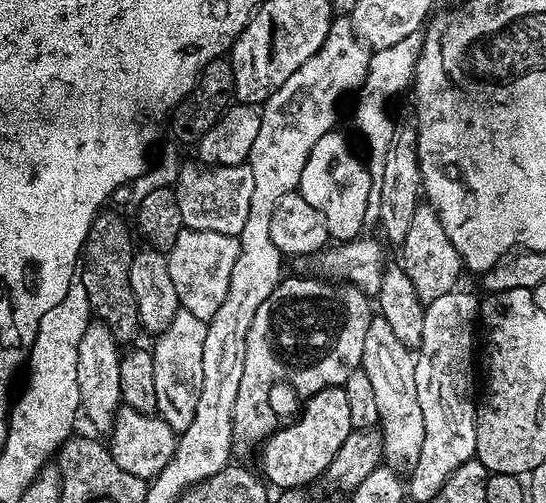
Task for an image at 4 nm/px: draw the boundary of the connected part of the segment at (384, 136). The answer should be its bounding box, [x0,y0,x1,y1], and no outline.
[353,33,423,187]

